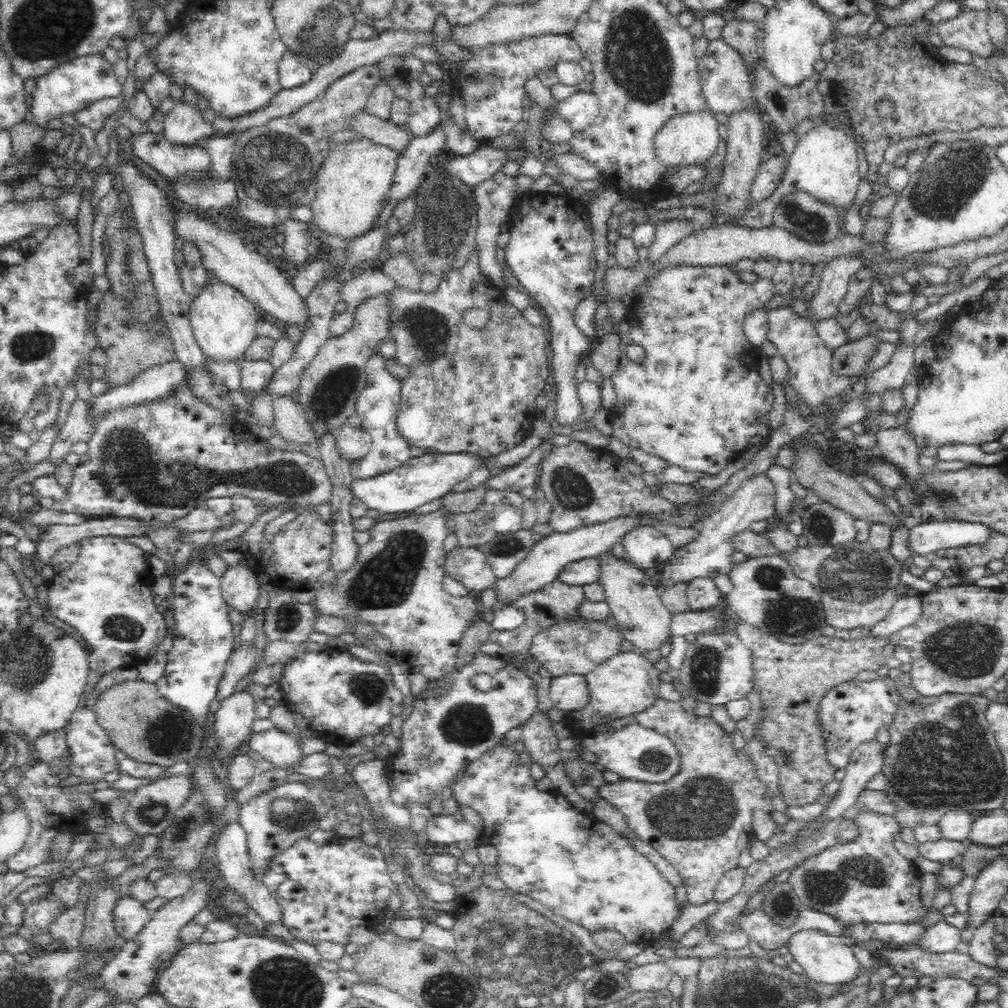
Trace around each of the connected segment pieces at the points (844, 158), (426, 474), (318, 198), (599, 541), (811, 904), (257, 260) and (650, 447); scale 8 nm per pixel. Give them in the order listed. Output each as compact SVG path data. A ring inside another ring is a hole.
M823 124L814 126L804 136L798 138L797 146L789 157L788 166L781 182L769 196L770 200L762 200L752 205L737 222L738 226L764 228L772 225L773 212L779 200L794 191L806 191L823 203L841 209L853 204L856 190L860 184L858 175L858 146L855 137L839 127Z
M424 452L418 457L411 457L406 464L390 472L384 472L366 480L354 479L350 488L353 498L361 500L370 510L378 510L382 517L401 516L426 502L442 498L455 484L470 476L474 469L488 468L490 457L471 455L469 452L454 454Z
M366 137L362 140L356 139L351 142L334 144L334 148L318 169L315 199L310 204L313 212L310 225L316 226L318 230L327 235L342 238L346 242L350 242L353 238L362 236L374 228L378 224L380 210L385 206L386 193L392 186L398 157L398 151L376 144Z
M634 512L630 515L618 515L612 520L606 520L605 523L588 524L585 527L574 528L570 532L558 532L552 529L550 534L544 535L539 541L535 541L526 559L518 564L508 576L496 579L497 599L506 604L510 604L510 602L513 604L518 596L538 591L542 587L548 586L553 580L558 579L562 569L569 563L591 557L598 558L603 553L610 553L616 544L620 544L627 532L646 525L643 524L646 518L654 519L655 515Z
M863 809L854 820L859 829L859 836L844 844L835 843L830 850L825 848L822 852L808 857L789 876L787 883L790 884L792 892L802 905L833 916L846 928L860 923L922 922L925 912L919 896L922 872L892 844L892 836L896 832L900 833L898 822L892 816L880 815L868 809Z
M179 211L176 212L176 219L173 220L174 235L181 238L184 243L195 246L197 252L202 255L202 266L210 274L214 274L220 281L224 281L234 289L240 292L256 309L260 308L262 314L270 314L276 320L284 322L284 324L298 324L300 328L304 328L309 323L309 309L304 299L296 293L294 286L282 276L277 263L270 264L266 258L254 249L250 249L239 234L233 230L222 228L217 222L203 220L197 215L197 212Z
M675 265L659 271L658 275L651 281L651 285L647 294L639 298L639 306L634 308L634 318L640 320L640 324L658 324L658 326L632 326L632 330L620 335L619 352L621 353L621 358L619 359L619 367L611 376L611 382L616 388L616 394L618 394L616 404L612 405L608 410L612 429L611 436L616 436L616 438L622 440L626 446L659 456L671 466L682 467L687 471L695 472L695 474L717 475L718 472L722 472L728 466L729 462L736 458L736 455L748 450L751 446L750 442L756 434L760 434L762 437L769 436L769 429L766 426L756 424L756 414L770 413L775 400L774 393L758 376L759 368L756 368L756 362L754 362L756 358L752 358L752 356L757 356L757 354L752 354L752 350L757 349L750 345L746 339L743 325L745 324L746 316L750 315L750 312L764 308L775 295L774 286L771 280L764 278L758 278L752 284L742 282L728 266L698 267L689 265ZM631 345L639 345L641 348L644 348L646 357L642 363L634 363L629 360L627 348Z

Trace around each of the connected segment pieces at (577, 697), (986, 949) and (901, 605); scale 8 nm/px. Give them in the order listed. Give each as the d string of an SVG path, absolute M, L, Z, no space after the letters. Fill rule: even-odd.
M565 674L550 677L548 696L552 701L552 707L565 712L585 707L590 700L585 675Z
M990 914L980 926L976 926L973 929L974 934L969 940L968 954L980 964L984 966L991 966L992 968L999 968L996 962L997 951L994 947L992 937L996 934L995 932L995 916Z
M906 595L902 598L897 598L890 614L871 628L871 635L886 638L886 636L890 636L902 630L902 628L918 622L922 613L921 600L918 595Z

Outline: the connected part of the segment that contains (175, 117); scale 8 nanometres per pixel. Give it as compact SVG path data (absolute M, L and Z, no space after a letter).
M184 99L176 100L164 119L163 135L174 144L196 145L196 142L212 134L212 125L202 117L200 107Z

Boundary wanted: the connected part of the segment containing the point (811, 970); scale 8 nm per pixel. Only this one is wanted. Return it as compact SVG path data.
M816 930L798 931L789 939L785 948L788 948L794 961L804 969L804 976L809 980L836 985L846 983L858 975L860 964L844 936L832 936Z

